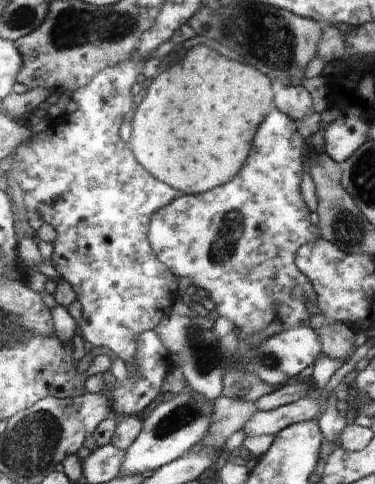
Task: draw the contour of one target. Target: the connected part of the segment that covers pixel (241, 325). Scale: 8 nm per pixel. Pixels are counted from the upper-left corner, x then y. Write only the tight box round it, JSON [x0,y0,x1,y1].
[148,111,320,337]

